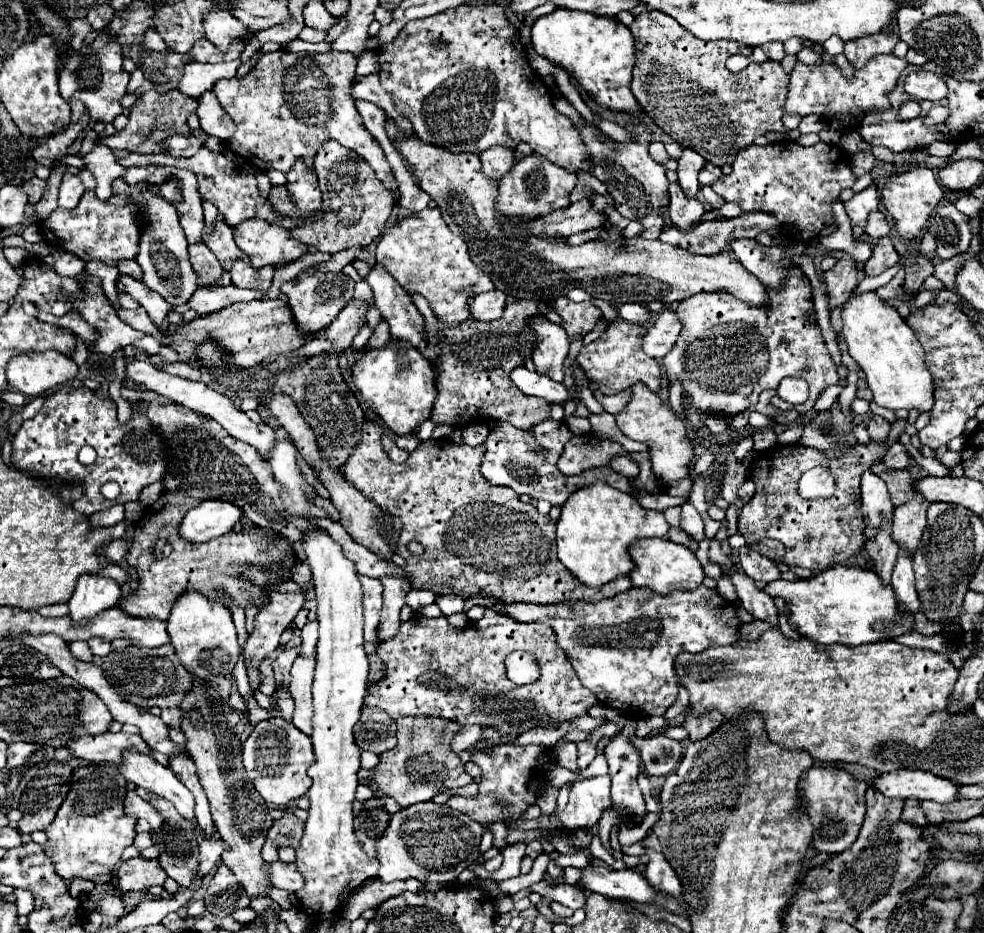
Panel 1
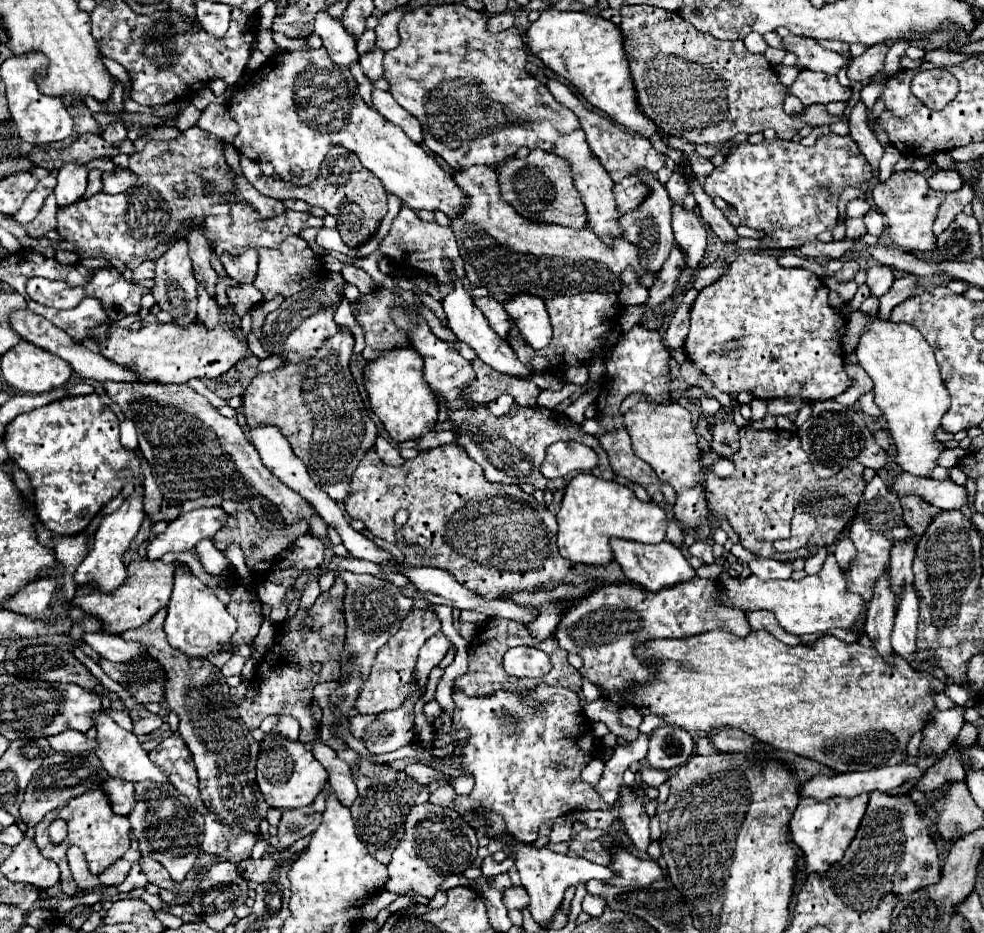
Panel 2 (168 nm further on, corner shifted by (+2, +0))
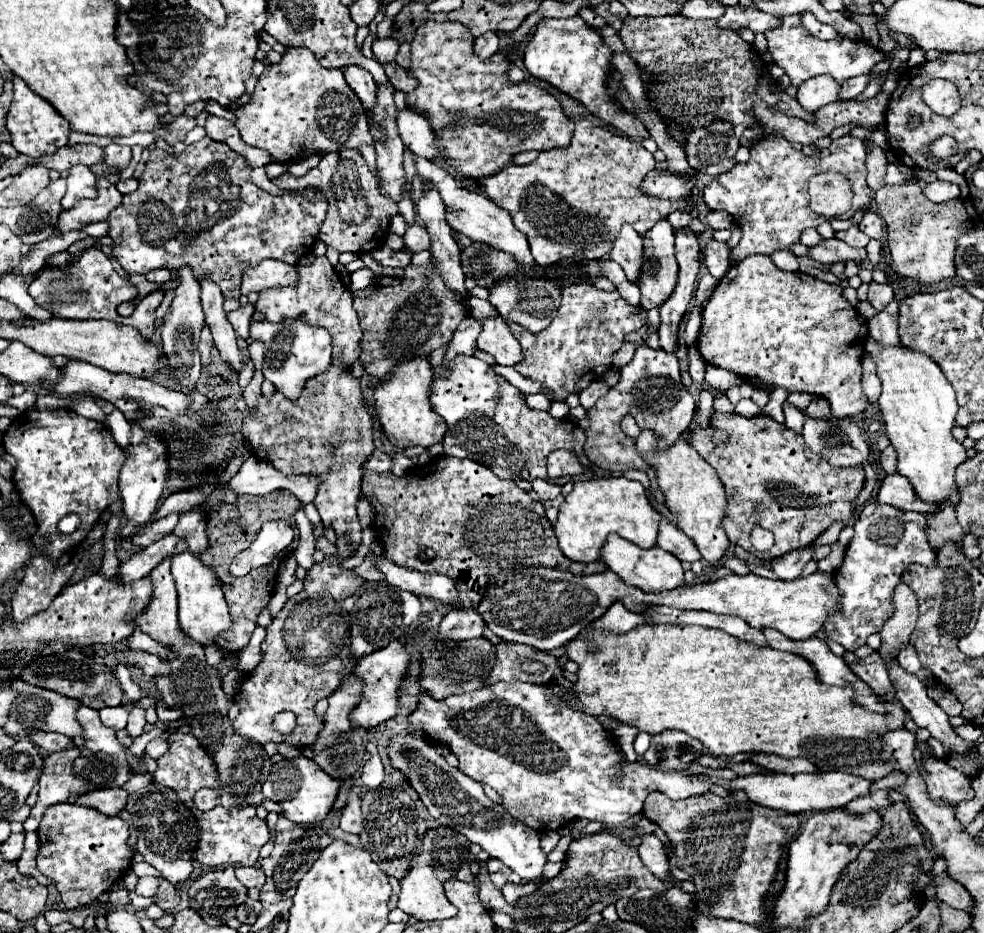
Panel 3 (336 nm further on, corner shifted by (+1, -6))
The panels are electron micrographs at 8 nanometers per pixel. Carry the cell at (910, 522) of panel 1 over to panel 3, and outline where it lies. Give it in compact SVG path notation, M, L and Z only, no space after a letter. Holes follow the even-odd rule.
M900 582L894 588L892 604L894 604L894 614L892 618L886 620L880 632L882 646L878 648L878 652L882 658L896 656L908 644L908 636L912 634L918 620L918 600L912 588L906 586L904 582Z

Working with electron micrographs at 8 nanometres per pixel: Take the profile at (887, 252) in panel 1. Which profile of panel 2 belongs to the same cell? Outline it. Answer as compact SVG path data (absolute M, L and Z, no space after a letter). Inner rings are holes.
M873 266L867 270L867 286L871 290L873 296L883 296L891 284L893 284L895 276L893 276L893 270L889 266Z

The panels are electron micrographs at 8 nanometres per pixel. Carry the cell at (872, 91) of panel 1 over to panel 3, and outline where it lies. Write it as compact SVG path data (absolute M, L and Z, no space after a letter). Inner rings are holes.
M814 76L814 78L806 80L804 84L800 84L796 100L802 104L804 110L814 112L814 110L818 110L830 102L836 102L838 92L840 92L840 86L834 82L834 78Z

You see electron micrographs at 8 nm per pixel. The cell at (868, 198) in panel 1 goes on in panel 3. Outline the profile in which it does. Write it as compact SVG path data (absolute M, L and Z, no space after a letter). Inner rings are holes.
M852 224L846 232L836 232L836 238L844 240L846 244L856 246L856 248L864 248L870 242L870 238L858 228L858 224Z

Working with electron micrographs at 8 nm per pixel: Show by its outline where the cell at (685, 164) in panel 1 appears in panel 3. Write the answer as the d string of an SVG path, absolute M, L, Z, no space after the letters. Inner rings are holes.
M678 210L678 212L672 212L668 216L668 222L672 224L674 230L678 228L694 228L694 220L692 220L692 214L686 212L686 210Z

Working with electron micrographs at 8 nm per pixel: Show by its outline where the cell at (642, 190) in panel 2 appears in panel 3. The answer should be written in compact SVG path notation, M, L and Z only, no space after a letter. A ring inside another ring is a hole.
M652 170L642 180L640 192L652 198L676 200L676 198L688 198L692 194L692 188L694 188L694 182L686 182L680 176L670 174L668 170Z

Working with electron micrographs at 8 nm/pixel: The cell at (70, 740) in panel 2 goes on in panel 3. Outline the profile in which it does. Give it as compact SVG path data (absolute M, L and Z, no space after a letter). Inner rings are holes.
M36 732L32 734L32 742L40 748L44 748L48 754L52 752L60 752L72 746L72 738L62 736L62 734L54 734L54 732Z

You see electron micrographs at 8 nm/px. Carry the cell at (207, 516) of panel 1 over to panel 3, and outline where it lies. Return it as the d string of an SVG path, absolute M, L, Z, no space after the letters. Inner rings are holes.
M168 534L168 536L160 538L158 542L146 546L144 550L140 550L138 554L134 554L132 558L128 558L126 562L120 564L120 578L122 580L138 580L138 578L148 576L166 556L176 554L176 546L182 540L184 540L184 536Z

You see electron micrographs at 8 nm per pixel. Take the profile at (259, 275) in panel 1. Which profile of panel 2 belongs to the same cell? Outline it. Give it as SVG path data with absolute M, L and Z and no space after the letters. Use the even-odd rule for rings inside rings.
M243 284L241 288L227 288L227 298L229 298L233 312L239 318L243 318L247 310L251 310L253 306L257 306L263 300L261 292L253 284Z

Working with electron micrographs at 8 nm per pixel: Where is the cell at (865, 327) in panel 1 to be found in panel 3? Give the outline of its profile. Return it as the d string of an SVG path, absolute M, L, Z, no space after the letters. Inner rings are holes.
M870 336L864 348L874 360L876 374L882 382L878 404L884 416L886 436L898 454L898 474L910 480L922 500L944 504L946 496L956 490L954 472L966 460L964 446L950 434L958 414L952 384L924 352L910 350L908 346L882 346Z

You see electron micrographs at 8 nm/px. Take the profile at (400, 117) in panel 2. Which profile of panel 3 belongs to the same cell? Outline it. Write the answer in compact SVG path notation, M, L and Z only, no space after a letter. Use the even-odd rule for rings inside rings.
M398 110L398 134L404 146L416 156L436 160L440 150L436 148L436 136L428 124L428 120L412 110Z

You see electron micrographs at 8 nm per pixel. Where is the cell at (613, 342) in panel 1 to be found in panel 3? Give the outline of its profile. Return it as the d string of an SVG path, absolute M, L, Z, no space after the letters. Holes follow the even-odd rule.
M640 346L634 354L634 358L620 370L620 380L616 386L612 386L590 410L588 410L588 420L590 428L586 430L586 444L584 452L590 462L600 466L602 470L608 472L626 472L630 468L642 470L650 478L650 492L654 494L656 502L664 504L664 496L658 488L656 472L652 466L648 466L634 450L634 438L626 436L620 430L620 418L624 414L632 414L636 424L640 428L650 428L654 434L658 434L662 440L662 446L670 446L682 432L690 428L692 416L694 416L696 402L692 394L684 388L680 380L680 366L678 358L672 352L664 352Z

